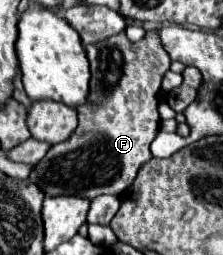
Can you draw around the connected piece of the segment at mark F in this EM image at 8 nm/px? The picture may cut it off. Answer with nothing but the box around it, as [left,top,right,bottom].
[28,32,170,198]

